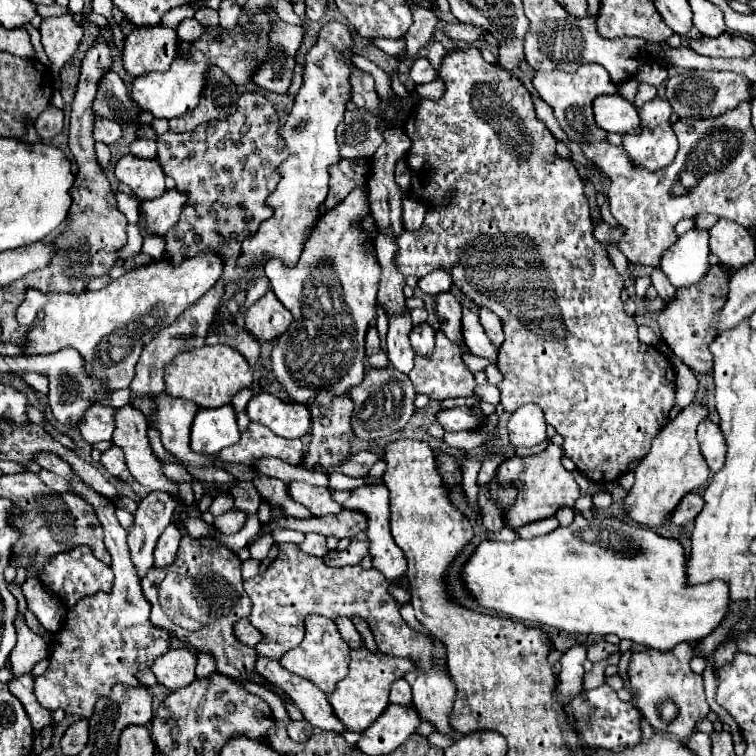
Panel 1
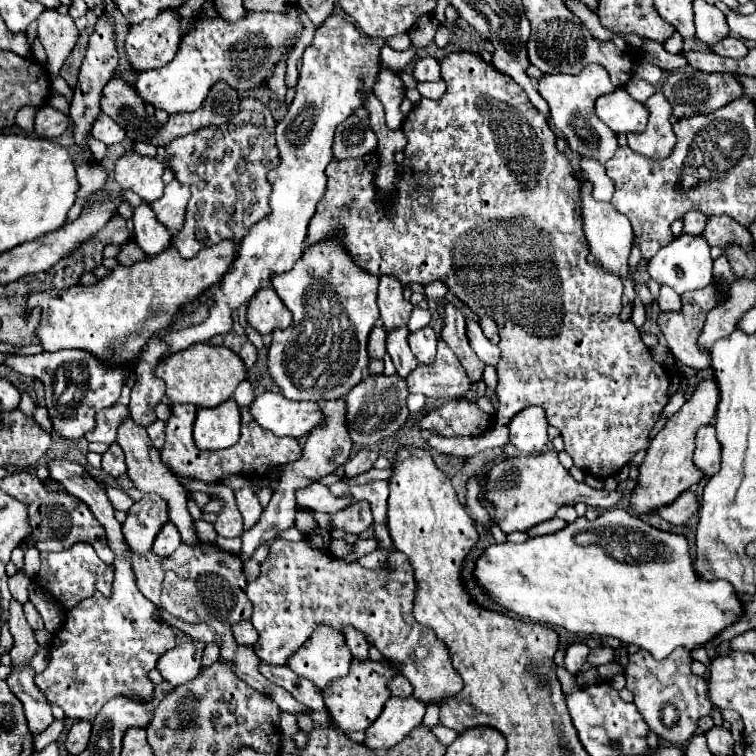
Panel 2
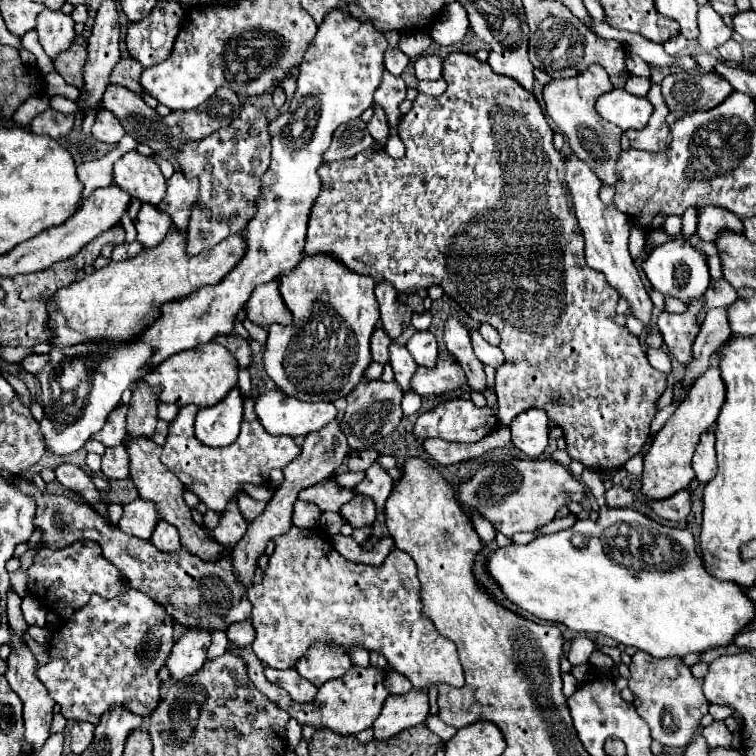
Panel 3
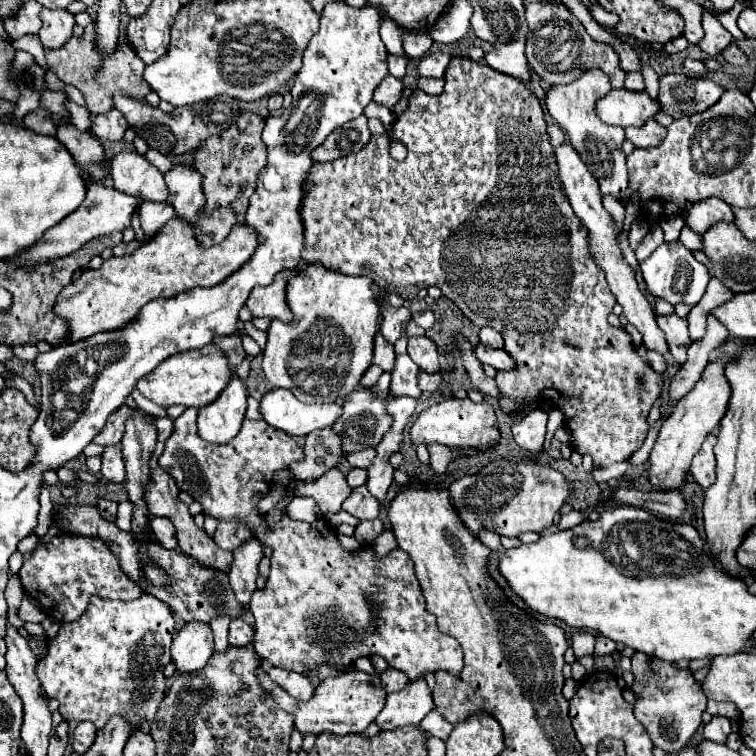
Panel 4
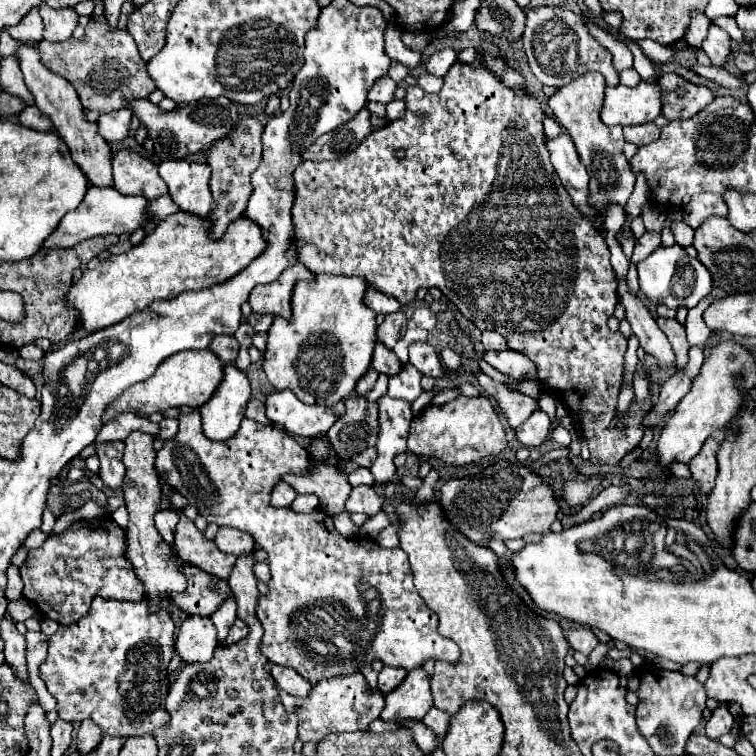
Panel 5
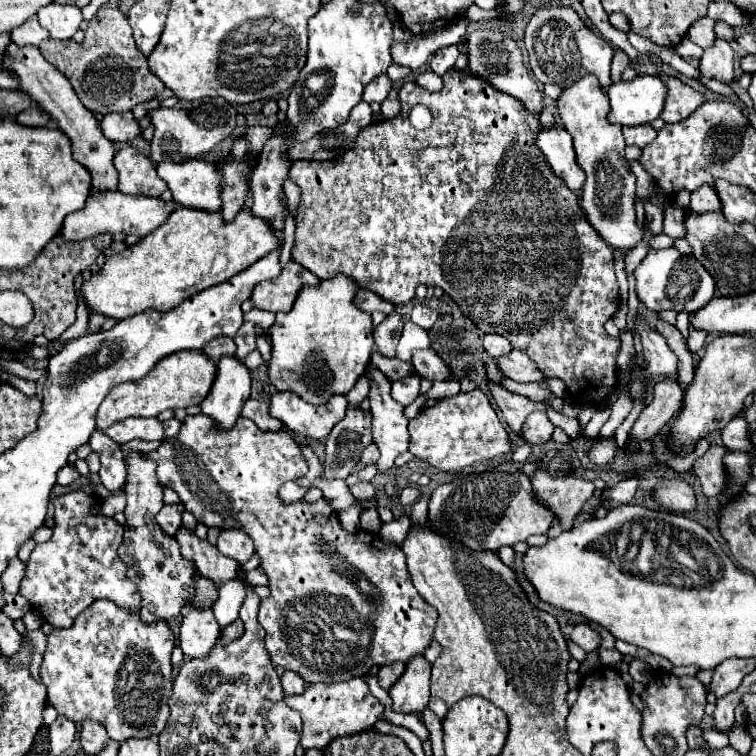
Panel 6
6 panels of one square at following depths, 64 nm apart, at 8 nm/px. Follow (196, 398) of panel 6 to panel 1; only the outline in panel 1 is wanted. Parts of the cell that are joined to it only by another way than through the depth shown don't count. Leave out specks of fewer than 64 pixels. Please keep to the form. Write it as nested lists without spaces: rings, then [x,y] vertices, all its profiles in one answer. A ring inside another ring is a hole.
[[[224,344],[216,346],[200,346],[188,352],[178,354],[164,370],[164,382],[166,392],[176,398],[186,398],[200,408],[220,408],[230,404],[232,396],[244,388],[252,386],[252,368],[236,352],[234,348],[228,348]]]

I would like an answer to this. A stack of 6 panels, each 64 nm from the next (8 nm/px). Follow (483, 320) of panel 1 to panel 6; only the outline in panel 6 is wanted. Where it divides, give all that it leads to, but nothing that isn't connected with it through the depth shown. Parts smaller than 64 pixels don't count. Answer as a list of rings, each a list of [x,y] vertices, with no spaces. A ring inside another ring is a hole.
[[[484,334],[484,350],[490,354],[490,356],[502,356],[506,352],[512,350],[510,342],[500,336],[500,334]]]

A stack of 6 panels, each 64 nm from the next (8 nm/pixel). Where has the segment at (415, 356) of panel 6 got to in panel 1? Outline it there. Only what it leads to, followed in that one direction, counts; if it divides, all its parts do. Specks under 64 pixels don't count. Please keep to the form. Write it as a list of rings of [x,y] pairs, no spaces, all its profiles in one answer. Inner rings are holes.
[[[426,322],[416,324],[410,332],[410,344],[412,344],[412,350],[420,356],[432,354],[432,350],[434,350],[434,328]]]

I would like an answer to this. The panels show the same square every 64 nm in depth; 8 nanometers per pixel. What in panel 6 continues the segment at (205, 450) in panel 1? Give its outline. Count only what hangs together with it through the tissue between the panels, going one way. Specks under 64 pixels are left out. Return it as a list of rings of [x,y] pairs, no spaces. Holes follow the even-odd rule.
[[[226,356],[218,362],[214,386],[200,408],[204,416],[214,420],[216,430],[232,430],[248,398],[250,370],[236,358]]]

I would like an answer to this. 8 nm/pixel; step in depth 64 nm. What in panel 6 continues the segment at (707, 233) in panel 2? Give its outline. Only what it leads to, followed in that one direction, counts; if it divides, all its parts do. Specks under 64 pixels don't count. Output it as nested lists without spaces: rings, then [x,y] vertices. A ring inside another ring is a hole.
[[[702,186],[696,192],[692,192],[692,202],[690,202],[688,210],[694,214],[716,212],[716,210],[722,210],[722,204],[720,204],[720,198],[712,186]]]

